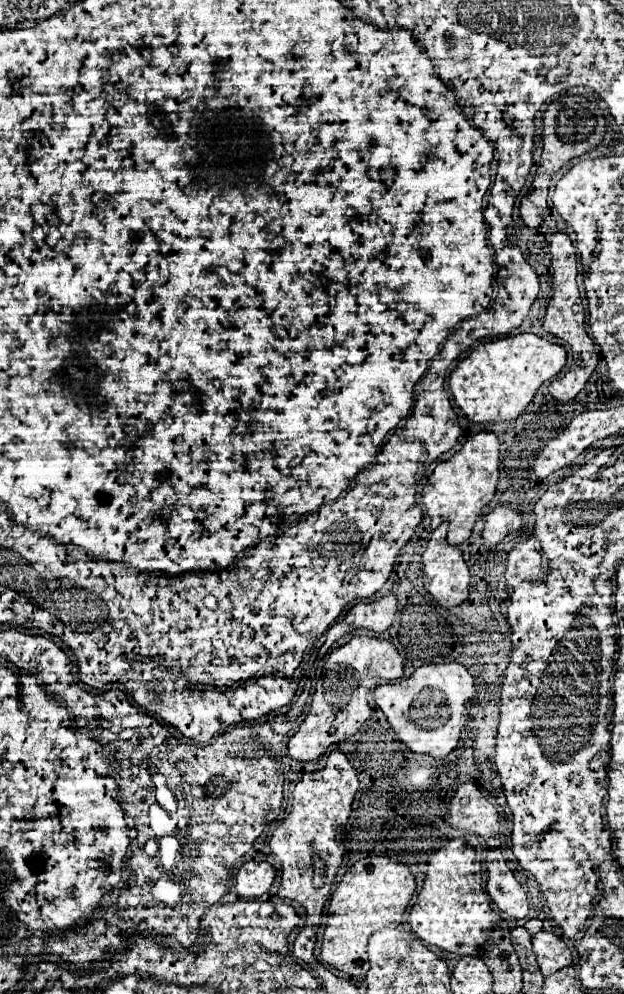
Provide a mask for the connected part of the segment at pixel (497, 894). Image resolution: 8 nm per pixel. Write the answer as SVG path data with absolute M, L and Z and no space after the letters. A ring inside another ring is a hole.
M486 862L488 870L488 880L486 880L486 892L498 906L498 910L506 912L508 918L518 920L528 916L528 900L514 878L512 870L508 868L506 862Z

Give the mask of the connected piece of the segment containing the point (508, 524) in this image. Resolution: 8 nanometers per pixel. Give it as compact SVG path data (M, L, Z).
M496 508L490 514L486 514L486 526L484 526L484 544L488 548L496 548L496 544L510 532L516 532L522 528L520 514L510 508Z

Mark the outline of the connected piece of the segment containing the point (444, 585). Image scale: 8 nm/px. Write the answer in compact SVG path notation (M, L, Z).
M442 522L436 530L442 530L438 532L436 538L432 538L422 554L422 572L426 574L424 576L424 588L434 596L434 600L444 606L444 608L450 608L450 606L458 606L462 604L464 600L468 600L468 584L470 584L470 570L464 562L464 556L462 556L462 550L458 546L452 546L448 544L446 540L446 530L448 530L448 524Z

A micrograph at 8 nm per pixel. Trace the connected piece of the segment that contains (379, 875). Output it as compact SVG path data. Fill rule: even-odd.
M374 858L370 862L356 862L350 866L330 898L320 960L346 976L364 976L370 968L366 956L368 936L386 926L398 926L414 890L416 882L406 864Z

